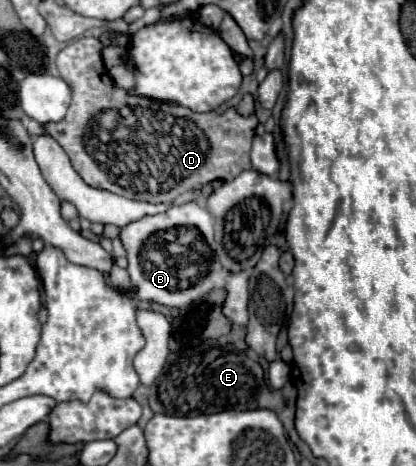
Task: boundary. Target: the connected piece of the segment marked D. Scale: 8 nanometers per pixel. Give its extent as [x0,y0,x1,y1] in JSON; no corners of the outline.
[43,37,257,203]

